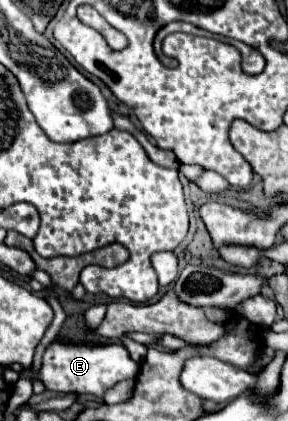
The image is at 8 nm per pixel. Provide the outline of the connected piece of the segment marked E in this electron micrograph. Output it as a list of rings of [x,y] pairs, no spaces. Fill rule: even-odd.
[[[49,344],[49,348],[43,354],[43,362],[39,368],[39,378],[43,384],[57,392],[75,392],[75,394],[95,394],[97,398],[103,398],[103,394],[113,388],[121,380],[131,380],[139,374],[139,364],[129,356],[127,348],[123,344],[105,344],[105,346],[85,346],[85,344]]]

